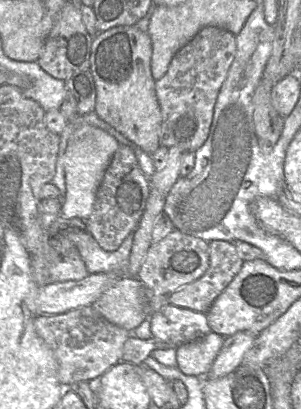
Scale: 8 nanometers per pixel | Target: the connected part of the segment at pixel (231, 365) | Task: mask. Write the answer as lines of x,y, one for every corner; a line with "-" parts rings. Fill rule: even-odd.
239,331
225,337
207,376
218,378
235,370
242,364
245,354
253,346
255,336
256,334
251,332

